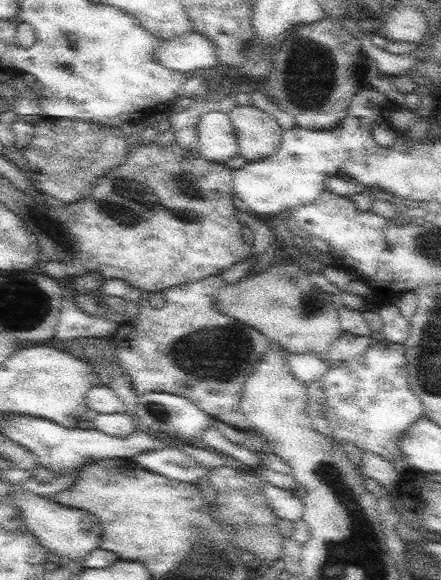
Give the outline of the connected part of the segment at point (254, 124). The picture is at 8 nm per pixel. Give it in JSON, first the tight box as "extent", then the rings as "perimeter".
{"extent":[228,105,282,163],"perimeter":[[[236,105],[228,112],[235,128],[239,154],[247,163],[256,163],[276,154],[282,142],[280,122],[270,113],[250,106]]]}

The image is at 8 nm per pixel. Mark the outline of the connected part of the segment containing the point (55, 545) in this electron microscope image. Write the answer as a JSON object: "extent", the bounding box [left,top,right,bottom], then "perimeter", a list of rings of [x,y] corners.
{"extent":[6,483,103,562],"perimeter":[[[23,483],[13,486],[9,498],[6,501],[14,501],[21,508],[26,526],[34,533],[39,544],[46,550],[58,555],[62,561],[84,562],[88,554],[100,548],[103,530],[99,520],[89,512],[77,508],[62,506],[55,500],[46,496],[40,496],[35,492],[25,489]]]}

